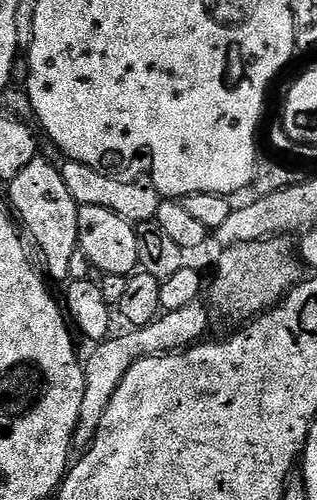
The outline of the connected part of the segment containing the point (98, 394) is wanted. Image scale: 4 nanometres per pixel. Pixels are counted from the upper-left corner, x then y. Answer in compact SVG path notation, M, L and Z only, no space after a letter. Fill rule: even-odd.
M193 302L185 308L162 313L156 320L146 326L126 329L126 334L110 336L96 347L89 362L84 363L85 391L83 392L83 412L79 414L79 424L73 437L78 447L88 447L99 428L99 420L103 420L103 412L107 412L107 404L111 404L111 396L115 396L115 388L127 376L136 362L144 358L156 358L170 352L179 352L198 343L209 326L209 314L201 302Z

